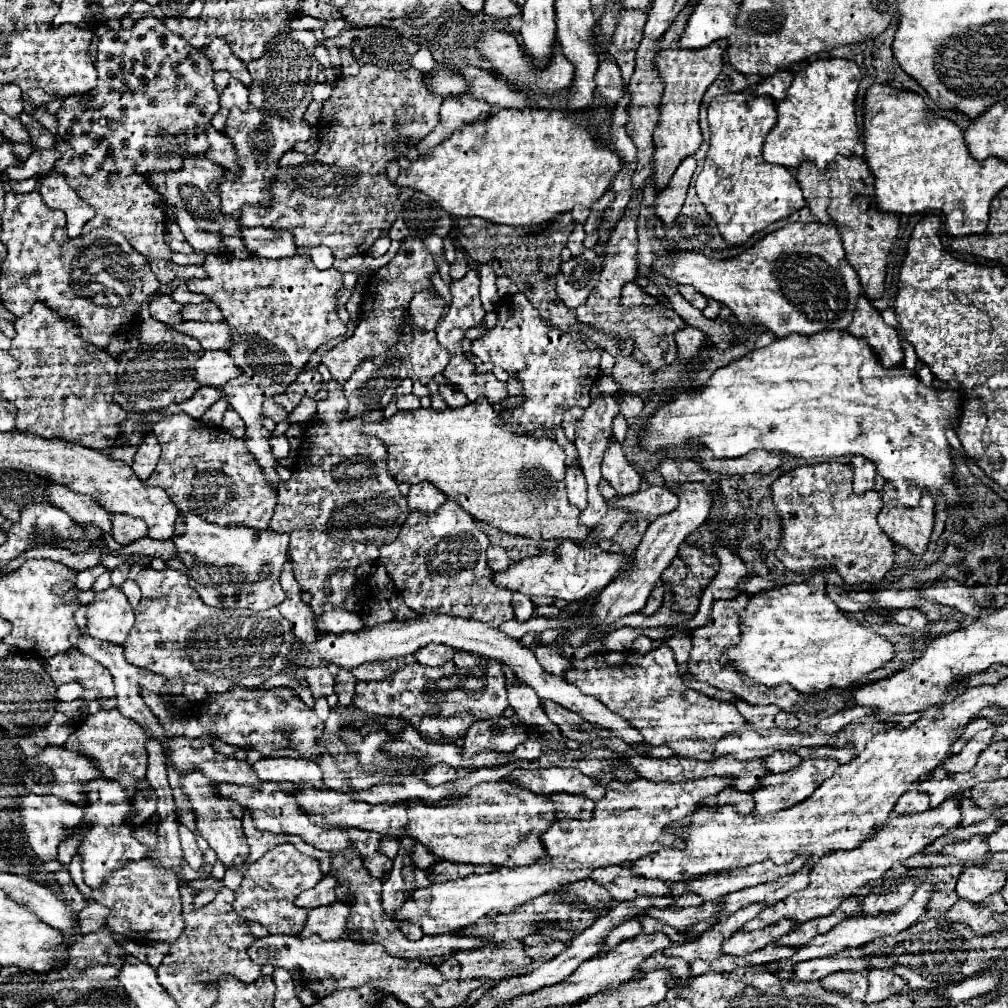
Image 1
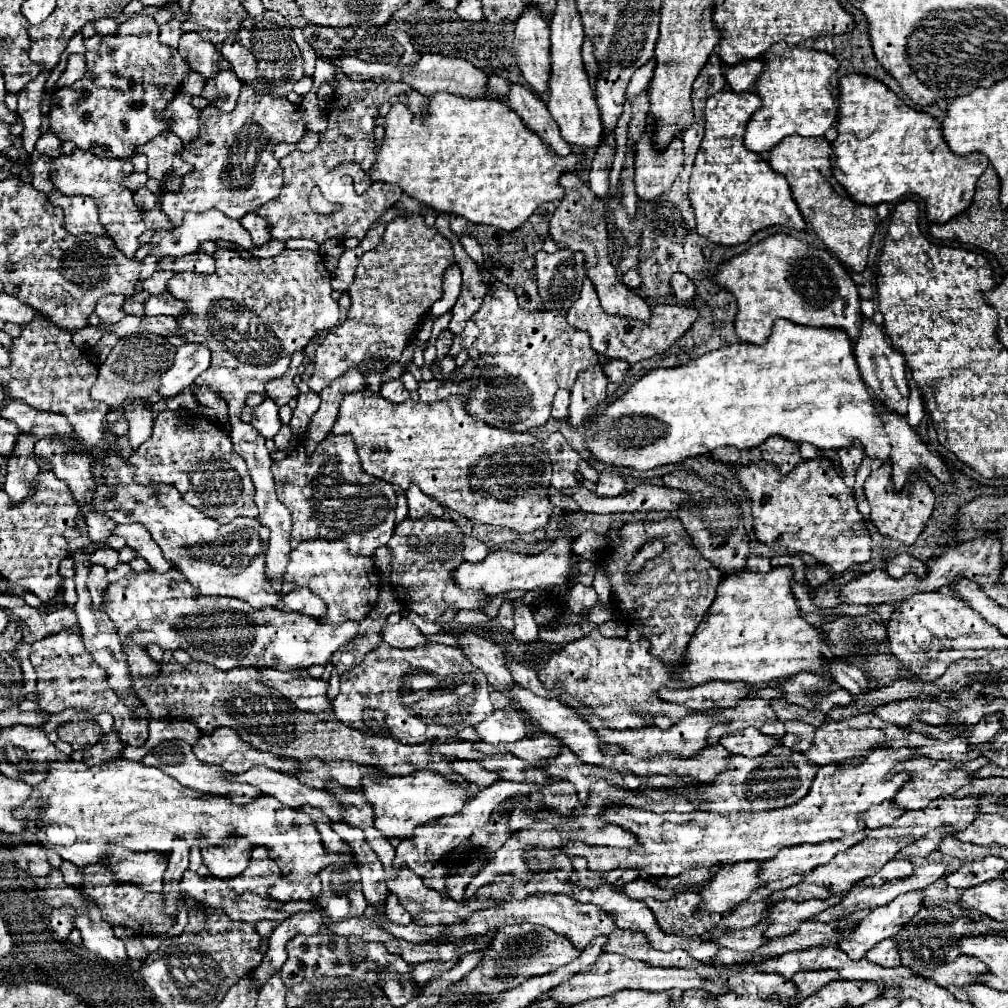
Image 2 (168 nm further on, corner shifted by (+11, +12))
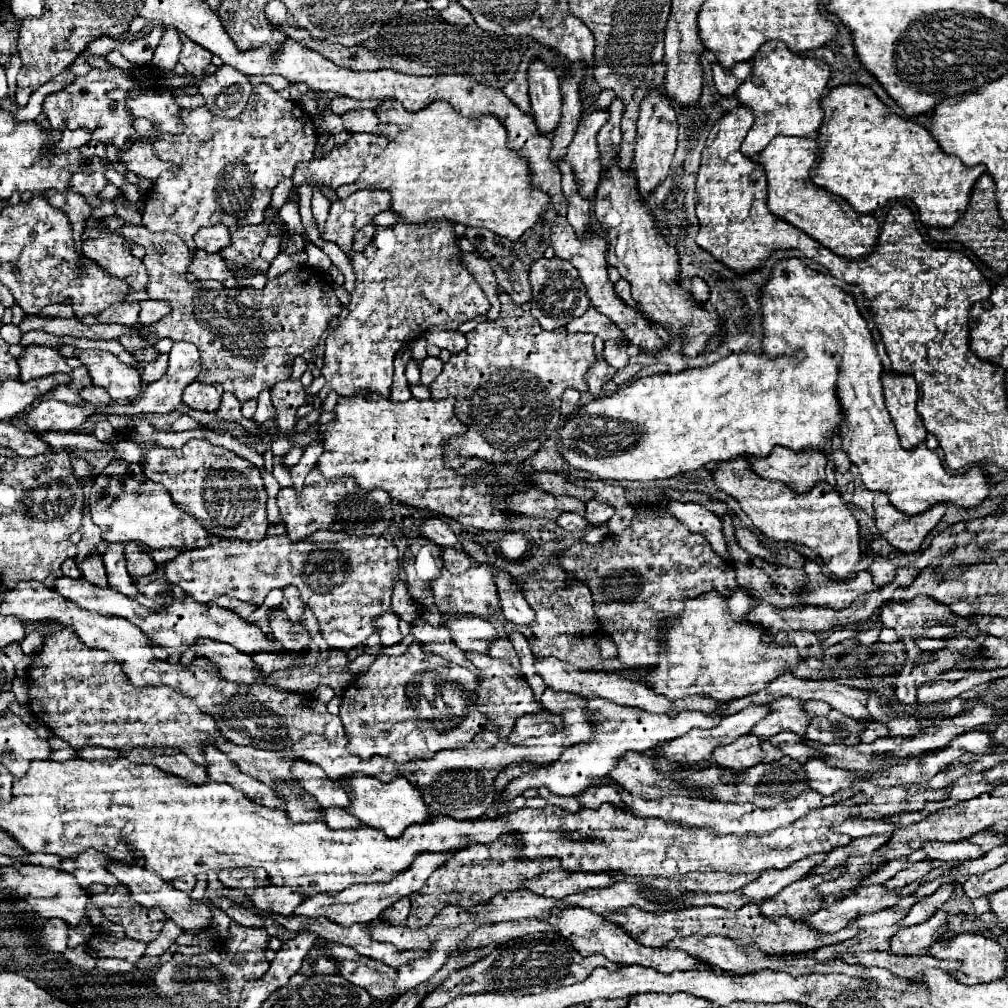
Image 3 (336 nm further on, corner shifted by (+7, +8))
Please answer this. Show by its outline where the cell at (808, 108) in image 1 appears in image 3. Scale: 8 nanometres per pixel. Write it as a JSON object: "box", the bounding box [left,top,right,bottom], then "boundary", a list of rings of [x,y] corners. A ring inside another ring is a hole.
{"box":[735,41,831,157],"boundary":[[[767,41],[753,55],[751,67],[751,77],[747,77],[735,93],[737,101],[753,109],[755,115],[753,127],[749,129],[743,141],[741,151],[747,157],[753,157],[763,151],[771,143],[771,139],[775,139],[775,135],[809,137],[817,133],[823,121],[819,101],[831,77],[829,65],[817,59],[799,57],[791,53],[783,41]]]}

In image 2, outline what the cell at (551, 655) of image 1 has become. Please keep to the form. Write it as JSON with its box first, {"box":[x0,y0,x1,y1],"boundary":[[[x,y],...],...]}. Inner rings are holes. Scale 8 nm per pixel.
{"box":[513,601,539,643],"boundary":[[[515,601],[515,629],[513,629],[513,637],[521,643],[533,643],[537,639],[537,629],[539,625],[533,619],[533,613],[527,605],[523,605],[523,601]]]}

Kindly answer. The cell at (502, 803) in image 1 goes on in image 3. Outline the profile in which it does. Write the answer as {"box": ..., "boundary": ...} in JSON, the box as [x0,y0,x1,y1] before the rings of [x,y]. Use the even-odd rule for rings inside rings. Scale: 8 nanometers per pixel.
{"box":[345,773,429,839],"boundary":[[[351,773],[345,777],[345,791],[349,791],[347,813],[355,815],[363,825],[383,831],[387,837],[397,839],[401,833],[413,825],[429,819],[429,809],[421,797],[421,791],[415,789],[405,777],[397,777],[389,783],[383,783],[365,773]]]}

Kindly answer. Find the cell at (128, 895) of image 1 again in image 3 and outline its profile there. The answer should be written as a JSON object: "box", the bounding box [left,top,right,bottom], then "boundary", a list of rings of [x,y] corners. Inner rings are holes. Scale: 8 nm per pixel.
{"box":[89,883,167,943],"boundary":[[[93,883],[89,887],[89,895],[91,901],[103,911],[103,915],[109,921],[119,923],[125,929],[125,935],[129,939],[149,943],[159,935],[159,931],[167,921],[161,909],[155,907],[147,911],[145,907],[135,905],[125,885],[107,887],[107,885]]]}

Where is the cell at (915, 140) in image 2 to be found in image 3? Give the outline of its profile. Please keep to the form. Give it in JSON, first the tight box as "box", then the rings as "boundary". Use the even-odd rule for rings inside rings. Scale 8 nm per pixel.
{"box":[811,85,985,227],"boundary":[[[839,85],[831,89],[819,105],[825,117],[817,137],[817,143],[823,145],[823,151],[813,173],[815,177],[811,177],[815,185],[845,197],[847,203],[859,213],[873,213],[877,207],[885,207],[891,201],[909,199],[921,211],[921,223],[931,227],[951,227],[965,213],[971,187],[975,185],[975,179],[985,173],[983,165],[967,167],[957,157],[943,153],[923,125],[891,113],[869,87]]]}

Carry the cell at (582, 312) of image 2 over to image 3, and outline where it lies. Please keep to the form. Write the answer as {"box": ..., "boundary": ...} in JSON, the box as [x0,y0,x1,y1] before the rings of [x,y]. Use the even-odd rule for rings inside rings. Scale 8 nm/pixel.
{"box":[565,307,625,341],"boundary":[[[589,307],[583,317],[573,319],[565,327],[565,331],[569,331],[569,333],[593,333],[593,335],[599,335],[603,341],[617,339],[617,337],[625,341],[625,335],[621,333],[621,329],[615,323],[611,323],[605,315],[597,313],[593,307]]]}

